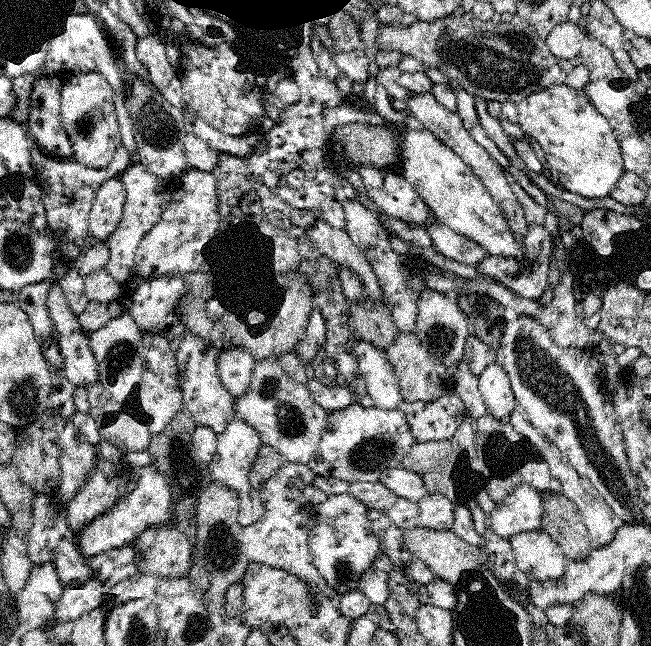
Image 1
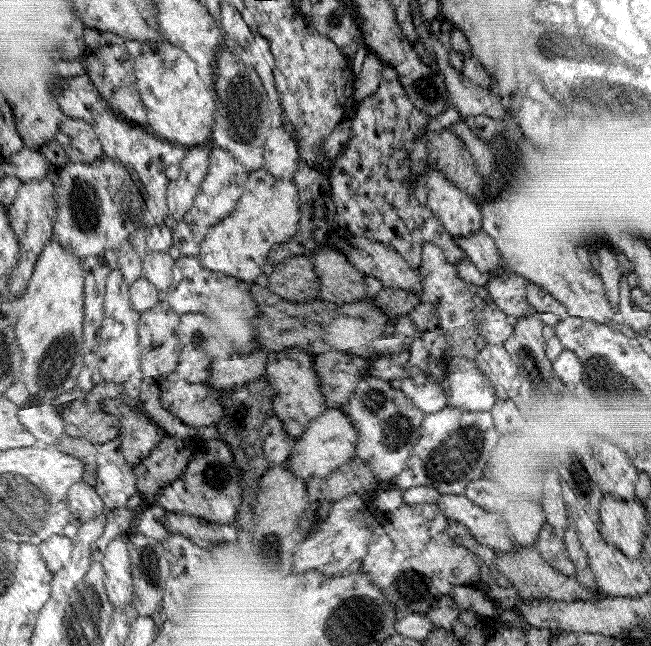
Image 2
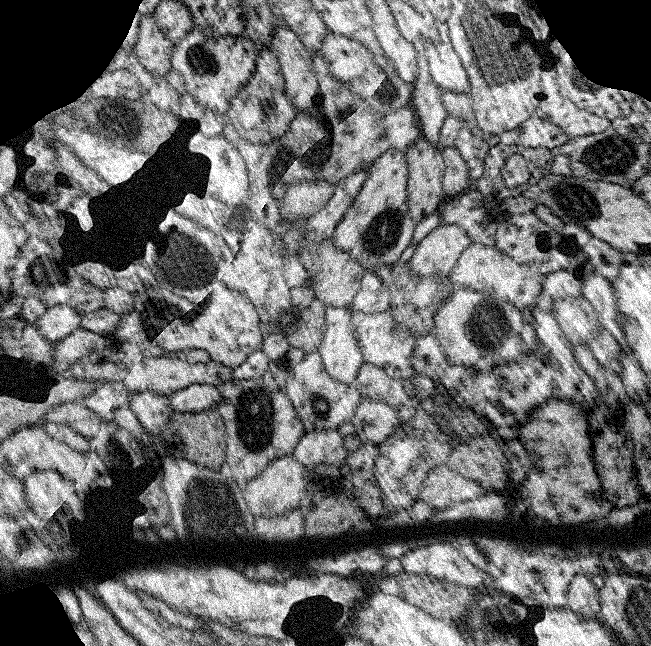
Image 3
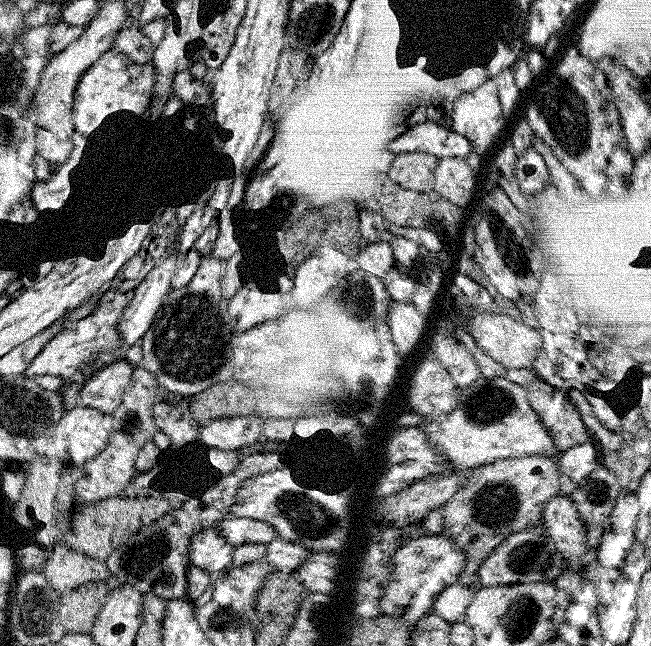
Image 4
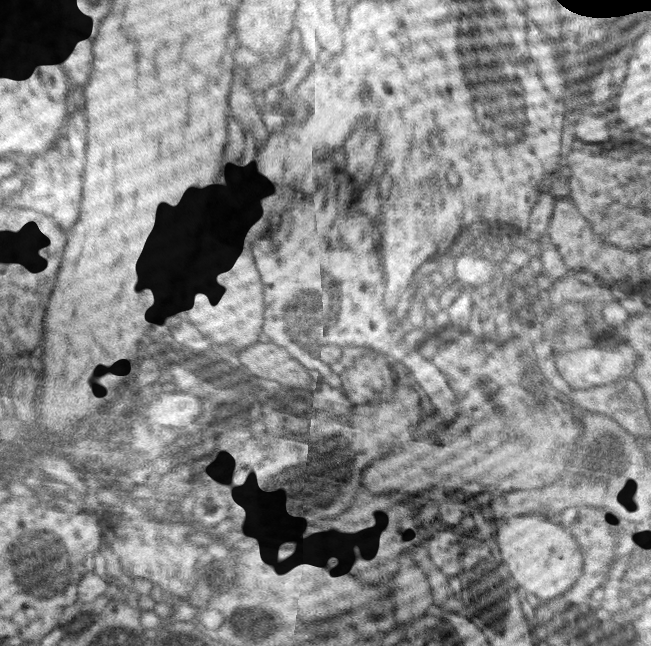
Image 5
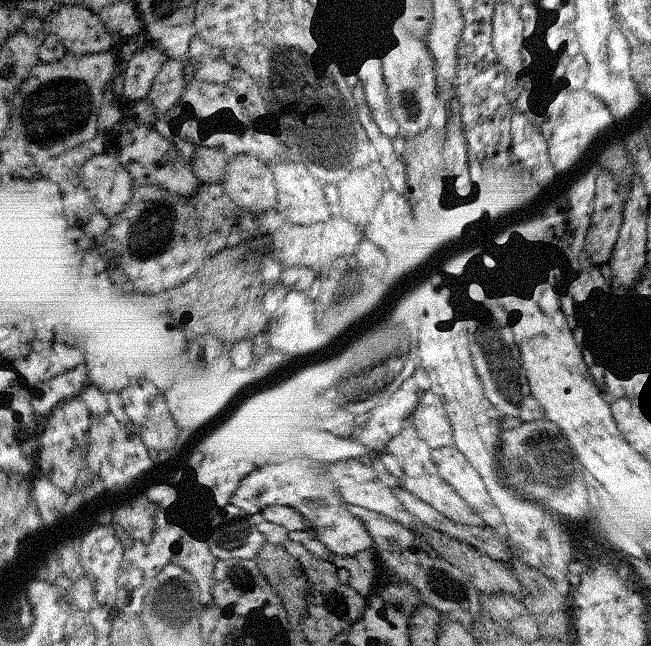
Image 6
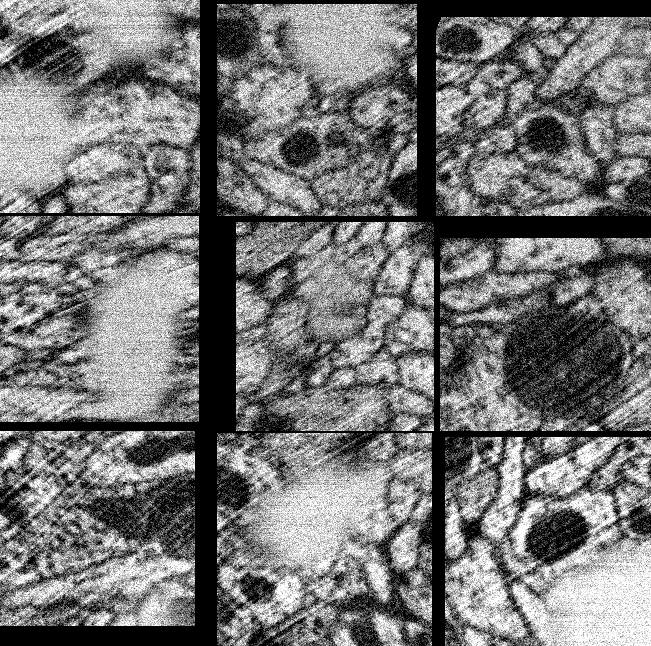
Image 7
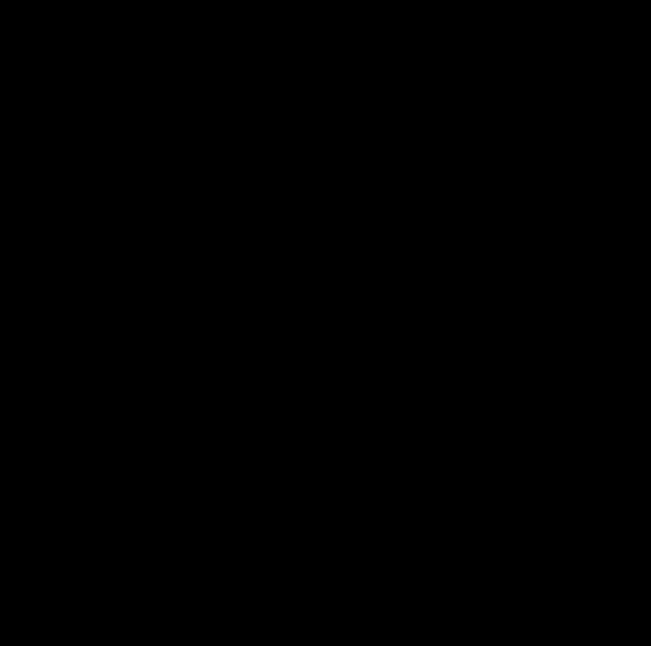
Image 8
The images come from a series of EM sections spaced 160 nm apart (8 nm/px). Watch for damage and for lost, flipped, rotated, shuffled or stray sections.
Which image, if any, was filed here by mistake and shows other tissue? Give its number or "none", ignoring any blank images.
5

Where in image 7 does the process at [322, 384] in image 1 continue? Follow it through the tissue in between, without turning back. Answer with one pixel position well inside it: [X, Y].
[383, 308]

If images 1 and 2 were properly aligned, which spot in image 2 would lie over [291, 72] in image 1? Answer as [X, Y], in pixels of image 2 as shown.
[385, 61]

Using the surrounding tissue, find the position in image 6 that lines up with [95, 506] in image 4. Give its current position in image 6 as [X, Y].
[472, 538]

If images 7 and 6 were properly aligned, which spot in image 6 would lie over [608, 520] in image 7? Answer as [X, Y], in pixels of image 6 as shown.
[344, 539]

